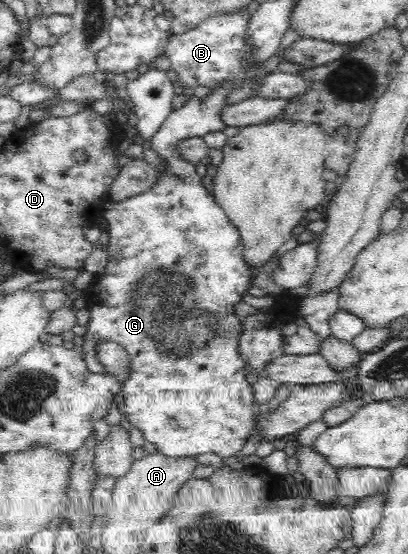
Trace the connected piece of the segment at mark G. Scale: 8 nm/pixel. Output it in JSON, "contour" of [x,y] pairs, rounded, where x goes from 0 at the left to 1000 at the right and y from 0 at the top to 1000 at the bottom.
{"contour":[[[559,144],[551,150],[520,157],[512,170],[500,177],[466,171],[453,190],[436,199],[424,199],[397,222],[397,227],[377,242],[377,249],[368,253],[368,258],[373,258],[373,269],[397,283],[402,298],[412,301],[412,307],[407,307],[412,314],[382,307],[392,316],[390,327],[370,341],[311,357],[289,368],[270,361],[260,365],[255,392],[260,392],[270,408],[262,455],[270,469],[262,473],[260,491],[240,496],[240,502],[211,522],[206,552],[221,561],[223,579],[213,587],[213,601],[203,606],[208,619],[203,621],[201,643],[216,659],[216,666],[235,675],[255,675],[260,671],[260,659],[240,652],[240,625],[250,617],[282,617],[306,632],[316,673],[292,693],[292,706],[282,713],[294,744],[299,749],[319,755],[324,769],[338,771],[353,782],[358,798],[373,798],[387,807],[392,819],[417,823],[419,827],[436,827],[436,823],[485,825],[507,818],[522,818],[539,823],[551,834],[574,830],[574,825],[596,812],[608,791],[620,783],[615,778],[625,776],[625,769],[630,769],[650,738],[650,731],[640,731],[627,724],[618,697],[600,684],[605,677],[603,661],[586,637],[591,585],[569,556],[574,547],[588,543],[588,532],[603,531],[608,520],[613,520],[613,502],[618,502],[620,493],[618,484],[608,480],[596,464],[598,439],[593,437],[588,417],[564,399],[551,381],[532,370],[522,352],[507,348],[505,339],[495,334],[495,327],[490,327],[493,321],[480,312],[478,300],[446,289],[429,273],[431,256],[439,253],[498,247],[507,238],[539,236],[554,229],[547,220],[539,220],[534,200],[554,190],[554,182],[564,177],[564,168],[574,162],[574,155],[578,155],[578,150],[571,144]]]}

